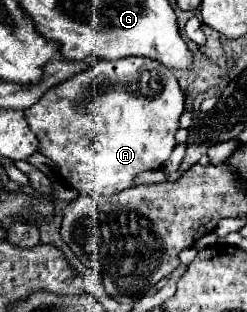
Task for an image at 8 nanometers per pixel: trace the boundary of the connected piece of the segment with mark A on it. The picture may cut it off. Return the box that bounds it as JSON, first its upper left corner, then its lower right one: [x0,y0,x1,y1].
[25,56,185,196]

